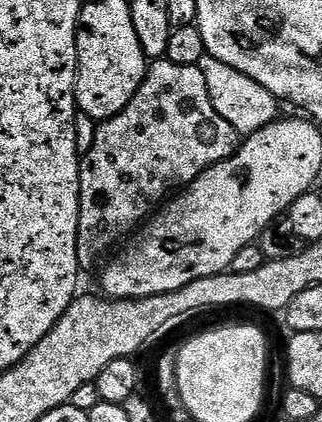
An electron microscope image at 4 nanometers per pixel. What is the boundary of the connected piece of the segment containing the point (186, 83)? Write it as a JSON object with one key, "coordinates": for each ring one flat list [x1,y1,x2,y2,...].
{"coordinates":[[165,57,151,62,149,66,147,66,146,77,143,79,138,92,132,97,130,104,128,104,119,115,114,115,108,120,99,122,97,127,98,132,95,133,94,140,90,143,90,152,88,152,87,155,85,152,78,172,78,180,80,181,80,193,78,194,78,265,79,268,82,269,92,266,93,263,125,233,125,231,131,230,130,232,133,232,135,228,137,228,139,224,141,224,143,220,145,220,147,216,167,198,166,190,168,190,169,187,174,187,177,183,189,185,197,179,200,173,204,173,212,165,216,165,220,161,230,158,230,156,234,154,236,144,240,139,239,133,234,131,232,125,230,125,228,121,222,120,220,116,217,115,216,109,213,108,209,99,208,85,205,84,204,73,200,68,197,66,189,67,188,65,176,65]]}

